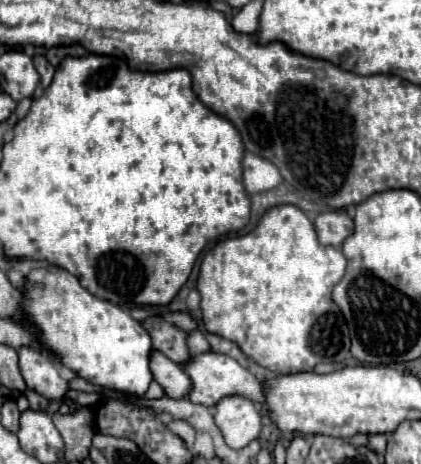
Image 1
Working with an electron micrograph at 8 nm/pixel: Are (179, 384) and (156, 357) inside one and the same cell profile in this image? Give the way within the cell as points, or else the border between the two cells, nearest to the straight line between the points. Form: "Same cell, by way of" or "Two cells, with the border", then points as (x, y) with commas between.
Same cell, by way of (176, 374)

